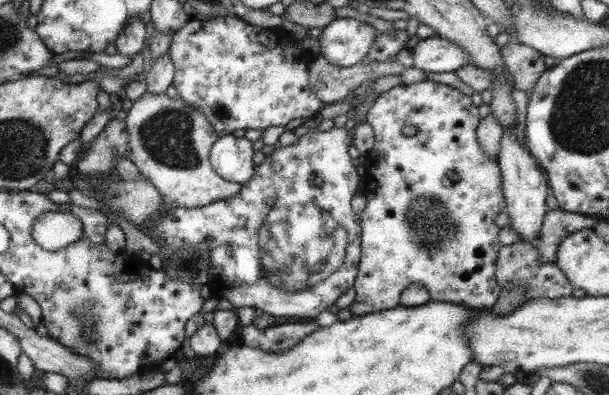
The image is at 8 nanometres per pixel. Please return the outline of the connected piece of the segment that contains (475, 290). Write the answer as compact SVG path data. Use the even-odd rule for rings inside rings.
M423 81L393 87L381 93L363 121L373 131L373 147L365 155L365 209L361 221L361 261L355 277L355 301L351 315L369 315L389 311L399 305L401 293L411 285L421 285L429 291L429 301L459 303L469 309L491 309L501 287L495 279L495 261L501 251L497 241L495 217L505 213L503 177L495 159L487 157L477 143L479 107L473 107L471 97L461 95L447 85ZM415 127L417 135L407 137L405 129Z

